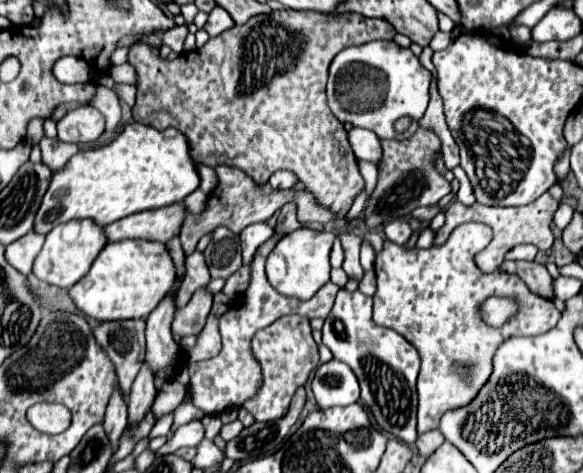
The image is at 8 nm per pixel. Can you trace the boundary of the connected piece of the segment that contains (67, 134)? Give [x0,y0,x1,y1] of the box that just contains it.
[57,106,105,142]

